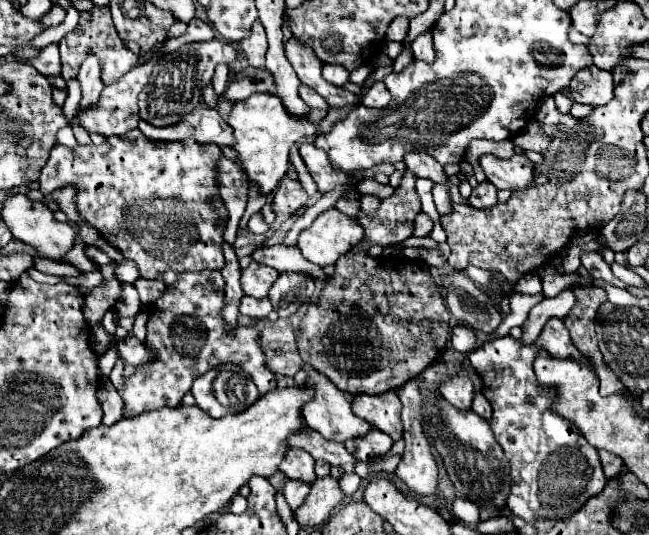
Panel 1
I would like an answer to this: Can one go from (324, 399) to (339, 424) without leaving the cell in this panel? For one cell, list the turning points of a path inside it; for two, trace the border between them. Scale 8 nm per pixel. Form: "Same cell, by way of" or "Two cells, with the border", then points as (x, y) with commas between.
Same cell, by way of (332, 409)

